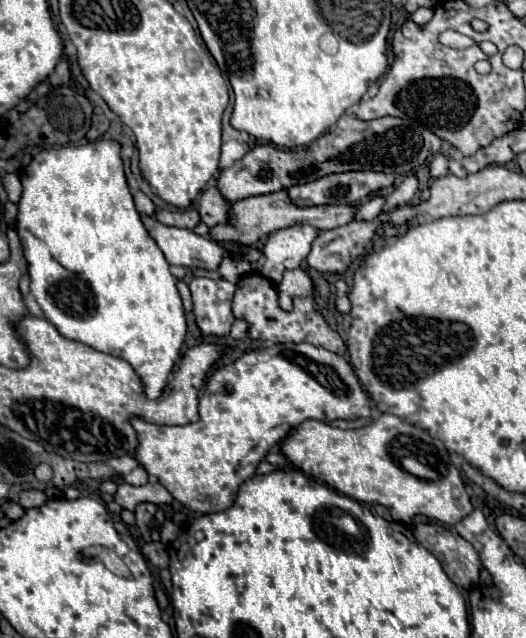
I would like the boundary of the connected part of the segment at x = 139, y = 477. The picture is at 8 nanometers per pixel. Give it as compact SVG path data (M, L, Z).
M138 466L128 476L124 476L124 482L132 484L132 486L140 486L140 484L146 484L148 482L148 474L146 474L146 470L142 466Z

